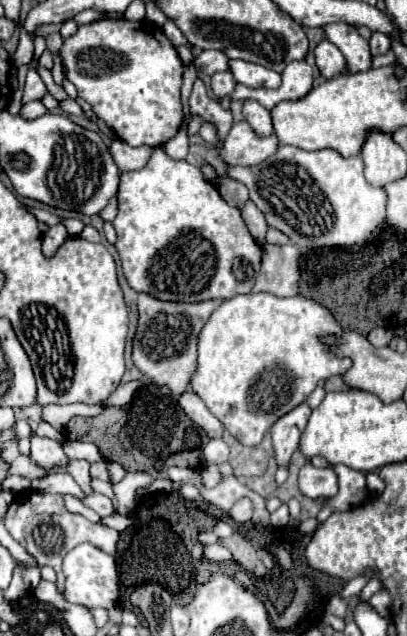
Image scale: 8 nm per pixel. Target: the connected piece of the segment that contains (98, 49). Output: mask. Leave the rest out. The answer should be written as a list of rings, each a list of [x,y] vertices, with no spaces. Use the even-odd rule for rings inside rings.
[[[107,18],[97,20],[97,22],[91,22],[91,24],[83,24],[83,26],[79,26],[79,30],[77,30],[75,36],[71,36],[71,38],[67,38],[63,42],[61,58],[63,58],[63,64],[69,70],[69,80],[75,84],[75,88],[79,92],[79,98],[83,98],[85,102],[89,102],[91,108],[93,108],[93,112],[99,118],[103,118],[113,128],[113,132],[117,134],[117,138],[125,140],[129,146],[143,146],[143,144],[147,144],[147,146],[157,148],[157,146],[165,144],[167,140],[171,140],[179,132],[181,122],[183,122],[183,108],[181,108],[181,100],[179,100],[179,88],[181,88],[181,80],[183,80],[183,62],[181,62],[175,46],[171,44],[171,40],[163,34],[163,30],[159,26],[155,26],[155,24],[147,22],[147,20],[141,20],[141,22],[129,22],[129,20],[107,22]]]

